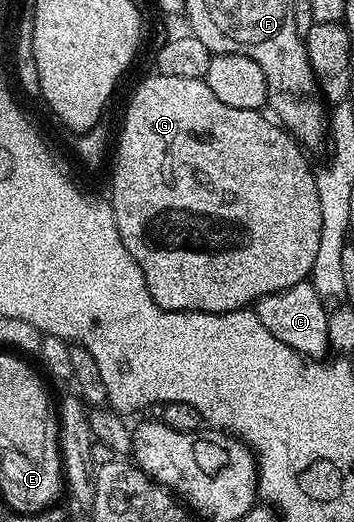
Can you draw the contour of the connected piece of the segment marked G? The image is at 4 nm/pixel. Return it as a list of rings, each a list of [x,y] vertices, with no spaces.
[[[153,75],[139,82],[126,108],[122,133],[118,136],[118,161],[114,164],[114,177],[110,180],[108,193],[120,238],[136,266],[140,266],[150,297],[160,308],[173,312],[236,312],[249,309],[268,294],[288,290],[288,286],[296,286],[307,279],[312,262],[316,262],[316,249],[320,247],[320,194],[316,194],[316,172],[306,161],[303,145],[281,123],[259,110],[236,110],[236,106],[224,106],[224,102],[212,94],[205,79]]]

